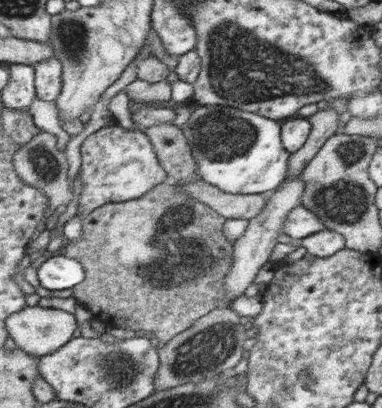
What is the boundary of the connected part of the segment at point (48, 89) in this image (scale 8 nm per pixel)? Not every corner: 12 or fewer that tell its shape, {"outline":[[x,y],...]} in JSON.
{"outline":[[41,60],[36,69],[36,94],[53,101],[63,91],[62,63]]}

